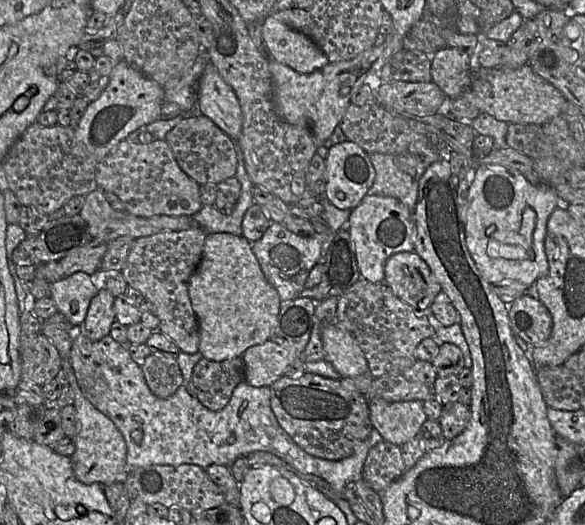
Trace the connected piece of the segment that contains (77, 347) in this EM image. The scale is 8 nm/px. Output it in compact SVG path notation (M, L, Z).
M73 327L67 332L73 339L69 361L83 396L97 410L111 419L124 437L127 448L126 473L151 465L193 464L206 469L214 464L230 465L239 457L247 457L256 451L265 451L281 458L301 473L324 479L335 491L343 492L347 485L353 485L363 479L363 467L369 449L383 441L379 432L373 428L362 446L350 457L333 461L311 456L303 451L279 425L271 408L270 387L253 387L242 381L234 389L225 408L217 412L203 406L197 397L192 397L187 392L186 386L183 385L171 397L160 399L149 389L142 368L132 359L127 344L116 342L110 334L99 341L92 341L83 333L82 327Z

